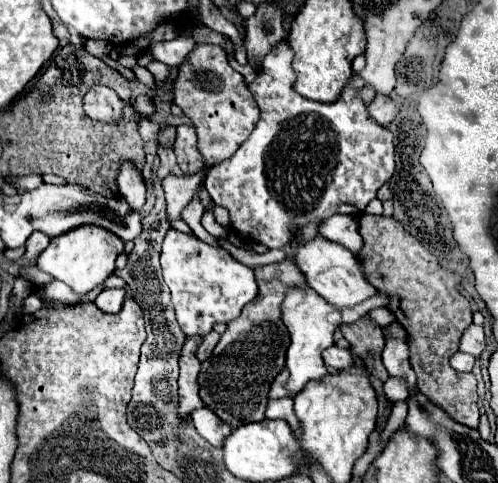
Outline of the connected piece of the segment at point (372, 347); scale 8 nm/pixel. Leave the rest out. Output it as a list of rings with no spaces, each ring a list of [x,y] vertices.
[[[363,316],[355,324],[343,324],[341,326],[343,338],[351,344],[351,352],[361,360],[365,370],[385,382],[389,374],[385,374],[385,368],[381,364],[381,352],[385,346],[385,336],[381,326],[377,326],[371,318]]]

